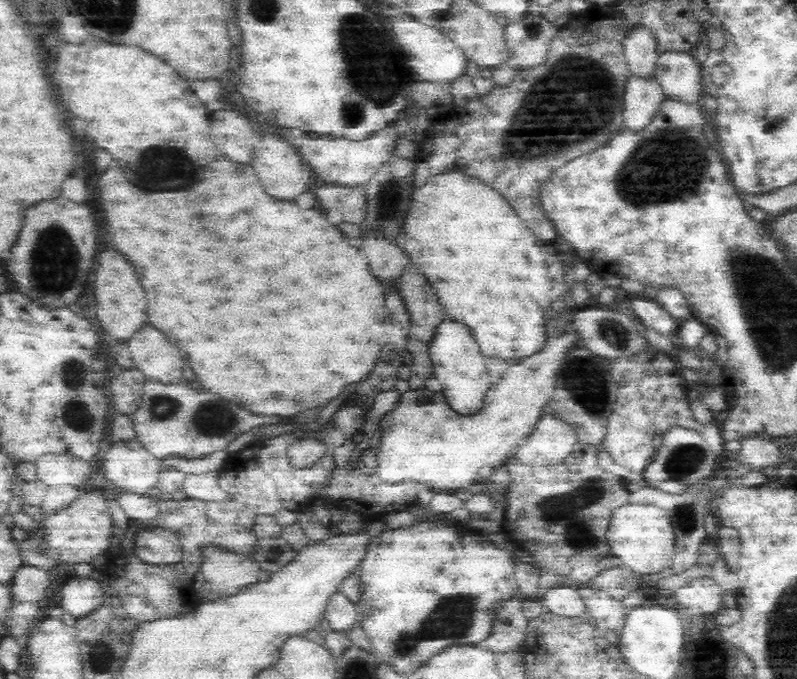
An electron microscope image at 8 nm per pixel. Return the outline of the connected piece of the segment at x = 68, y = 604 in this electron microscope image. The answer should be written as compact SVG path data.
M71 577L62 588L62 600L59 604L66 613L72 614L76 619L86 618L103 603L104 590L94 582L94 579L88 580Z

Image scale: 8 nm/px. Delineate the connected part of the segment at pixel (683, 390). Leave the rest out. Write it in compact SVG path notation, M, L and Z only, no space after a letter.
M644 338L644 348L626 358L608 358L608 370L616 383L617 398L608 416L607 430L603 440L597 444L597 449L606 451L614 462L628 471L643 475L646 468L654 462L652 446L654 438L662 438L670 428L680 426L698 431L702 439L715 452L724 453L723 430L716 422L700 421L695 414L690 400L689 382L682 376L680 357L674 357L660 348L652 345Z

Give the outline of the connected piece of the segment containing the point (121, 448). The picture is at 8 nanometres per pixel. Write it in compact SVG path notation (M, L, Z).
M136 439L112 446L106 452L104 476L120 493L146 494L157 486L162 464Z

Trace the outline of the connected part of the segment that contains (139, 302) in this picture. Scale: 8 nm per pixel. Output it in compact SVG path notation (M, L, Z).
M104 252L102 254L102 262L98 260L96 264L96 278L94 278L94 312L96 318L100 320L102 330L106 330L108 334L112 334L116 340L128 340L134 332L138 332L146 322L146 310L144 310L144 290L138 284L134 270L128 266L128 262L124 258L120 258L118 254Z

